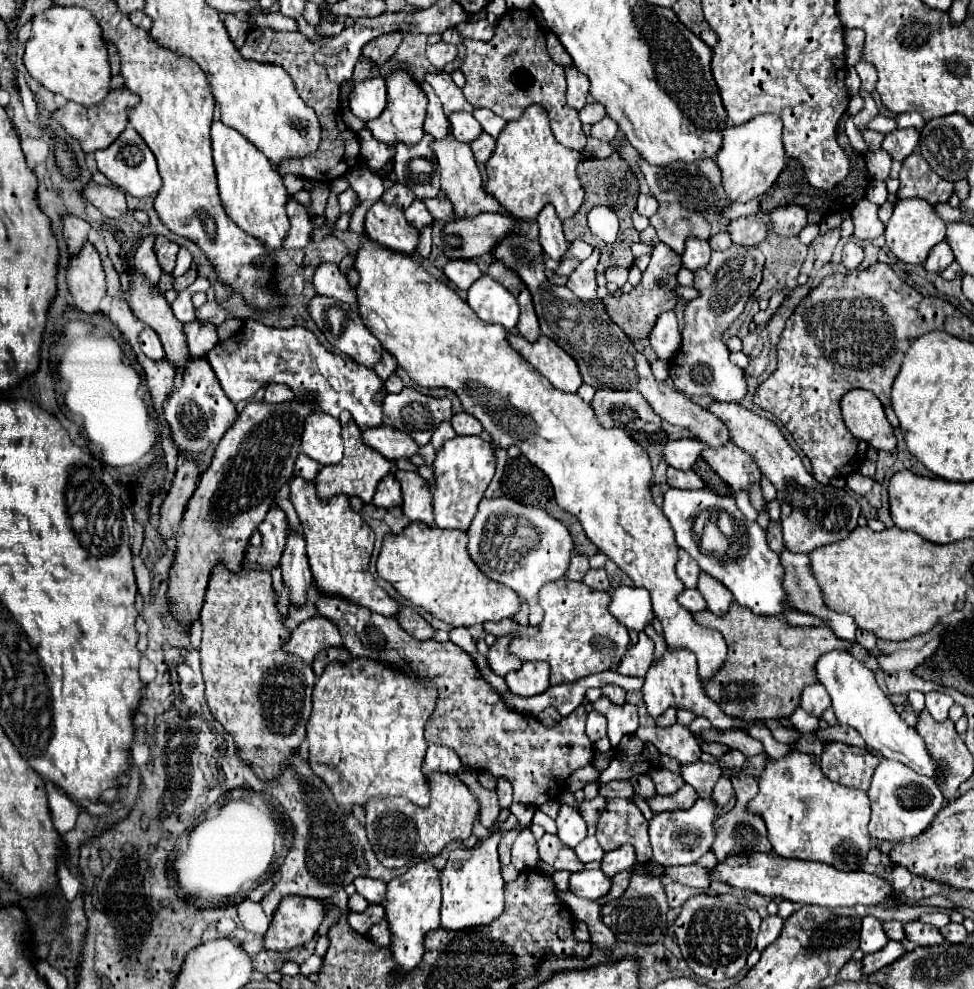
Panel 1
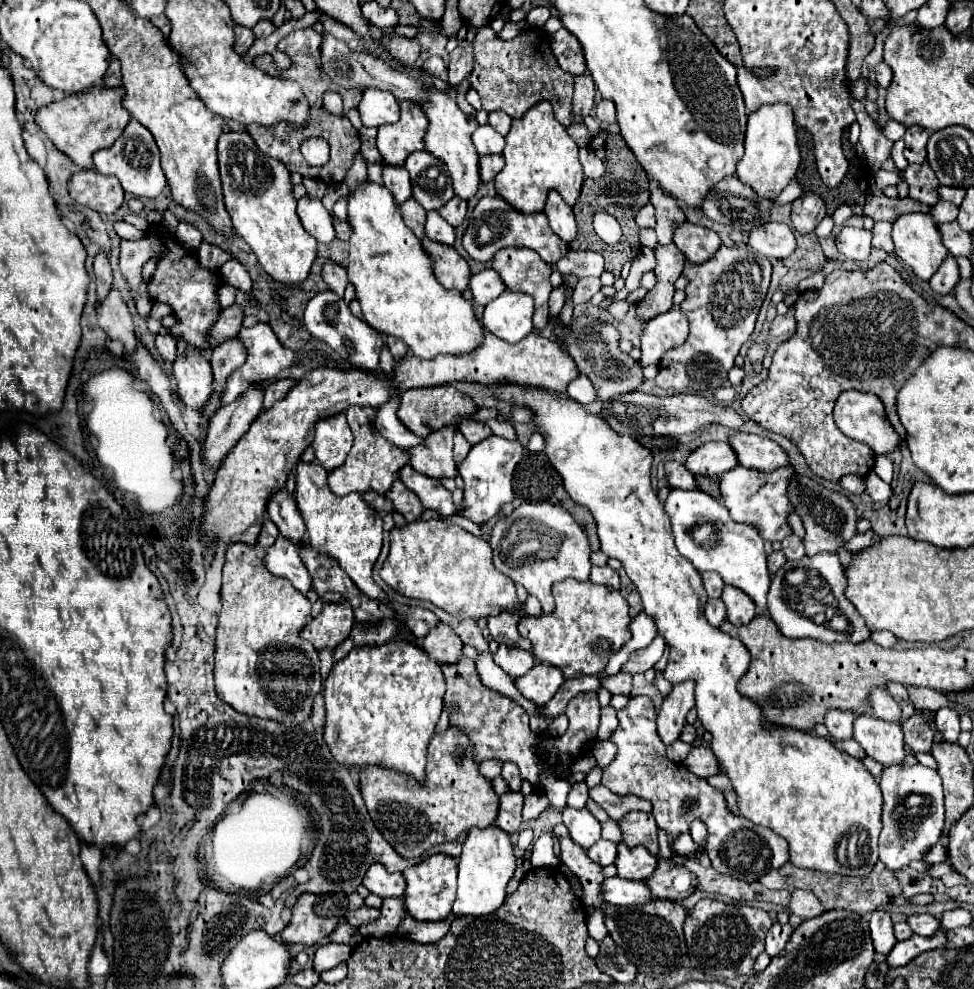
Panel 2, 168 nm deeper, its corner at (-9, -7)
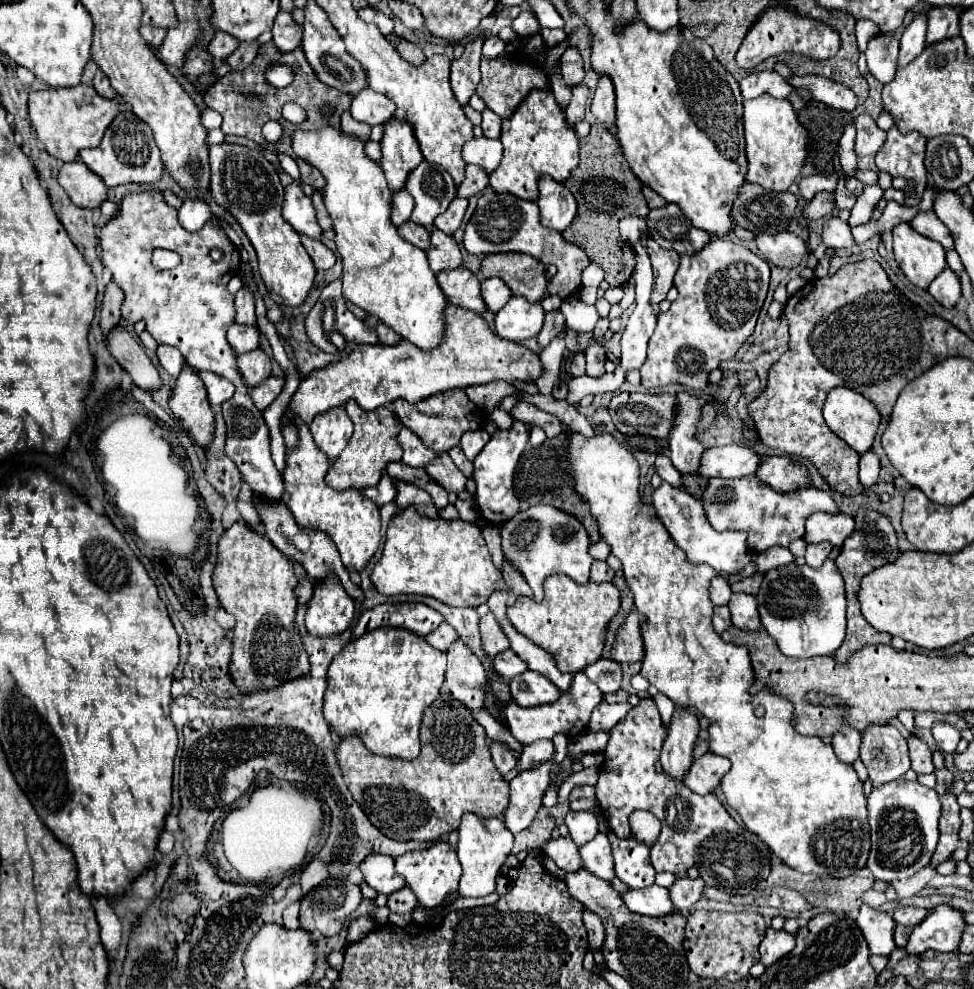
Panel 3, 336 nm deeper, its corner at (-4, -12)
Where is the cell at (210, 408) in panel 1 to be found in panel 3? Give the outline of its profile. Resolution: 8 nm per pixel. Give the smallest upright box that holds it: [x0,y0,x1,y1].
[227,325,259,355]

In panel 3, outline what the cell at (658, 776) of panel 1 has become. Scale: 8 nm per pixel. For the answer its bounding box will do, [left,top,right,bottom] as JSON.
[595,697,771,895]

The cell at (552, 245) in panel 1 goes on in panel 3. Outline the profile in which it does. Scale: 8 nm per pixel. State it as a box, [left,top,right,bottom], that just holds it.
[537,177,575,233]

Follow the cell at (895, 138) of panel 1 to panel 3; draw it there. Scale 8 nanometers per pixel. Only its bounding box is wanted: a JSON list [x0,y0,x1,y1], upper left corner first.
[875,127,927,185]

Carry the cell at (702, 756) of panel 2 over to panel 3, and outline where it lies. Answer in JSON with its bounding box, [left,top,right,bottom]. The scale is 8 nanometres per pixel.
[683,751,731,793]

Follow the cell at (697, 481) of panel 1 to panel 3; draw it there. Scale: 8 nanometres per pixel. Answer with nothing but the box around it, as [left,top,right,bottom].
[655,455,681,487]

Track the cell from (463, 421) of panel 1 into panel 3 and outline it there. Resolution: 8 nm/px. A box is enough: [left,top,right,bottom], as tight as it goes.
[461,429,491,461]

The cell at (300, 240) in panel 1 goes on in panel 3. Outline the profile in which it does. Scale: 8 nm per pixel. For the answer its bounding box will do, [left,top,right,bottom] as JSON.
[283,183,323,239]

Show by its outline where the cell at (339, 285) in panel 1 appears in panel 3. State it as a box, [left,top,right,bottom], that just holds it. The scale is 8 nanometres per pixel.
[301,235,335,269]

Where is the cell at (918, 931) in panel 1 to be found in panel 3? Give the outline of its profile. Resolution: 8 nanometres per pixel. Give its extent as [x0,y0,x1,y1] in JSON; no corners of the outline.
[893,907,927,927]

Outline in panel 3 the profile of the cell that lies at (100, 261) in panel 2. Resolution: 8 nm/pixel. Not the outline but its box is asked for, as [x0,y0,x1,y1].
[101,279,123,333]

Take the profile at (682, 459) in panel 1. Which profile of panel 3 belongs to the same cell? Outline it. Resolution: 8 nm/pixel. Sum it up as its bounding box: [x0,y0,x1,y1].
[699,443,759,479]

